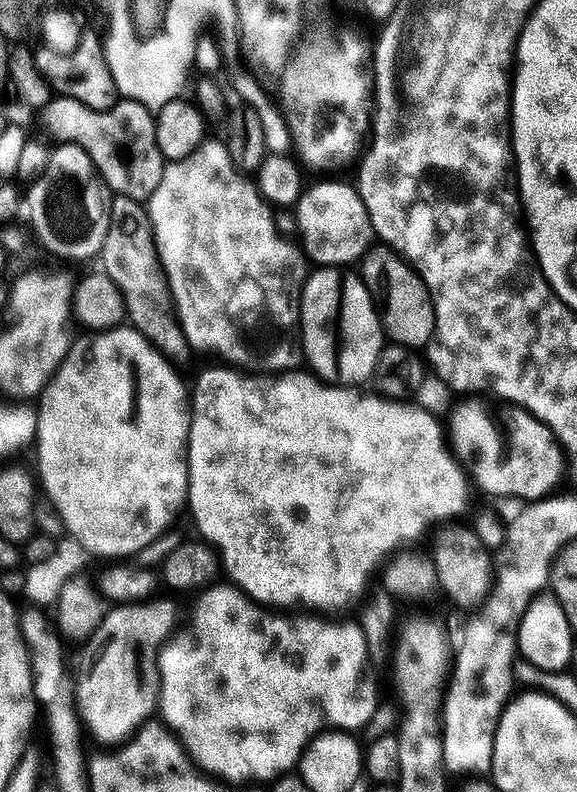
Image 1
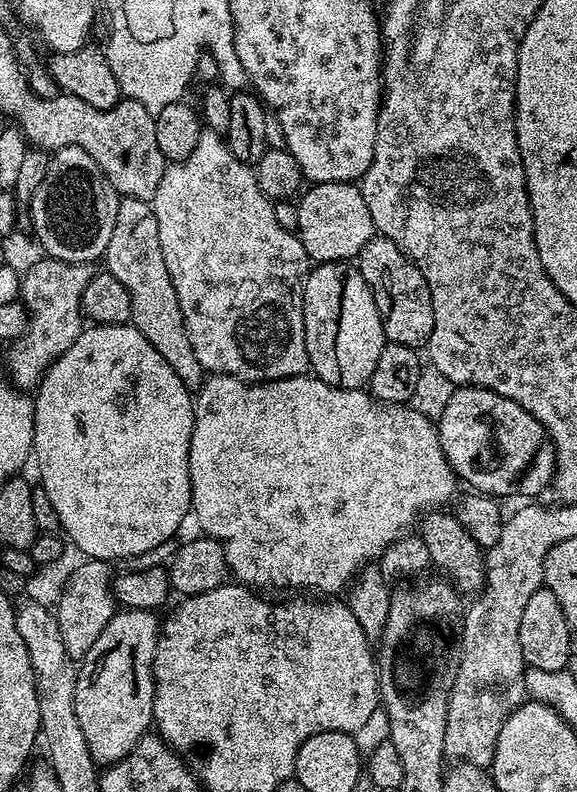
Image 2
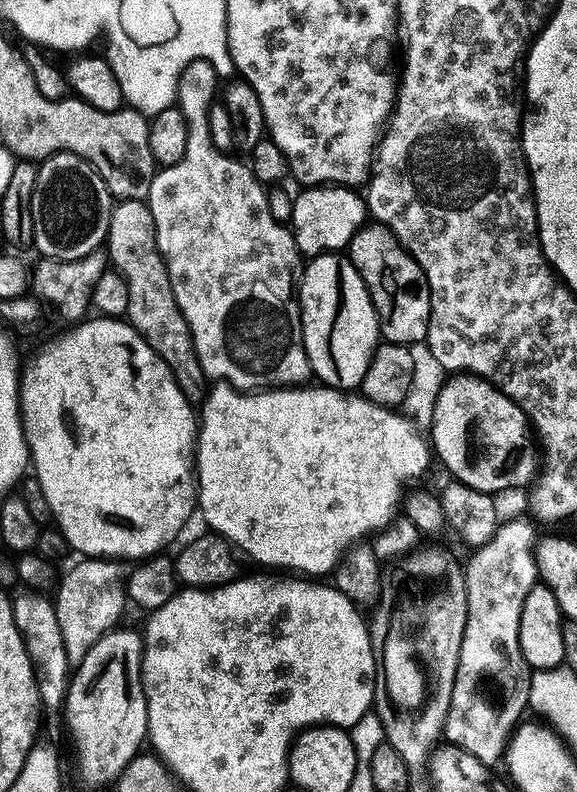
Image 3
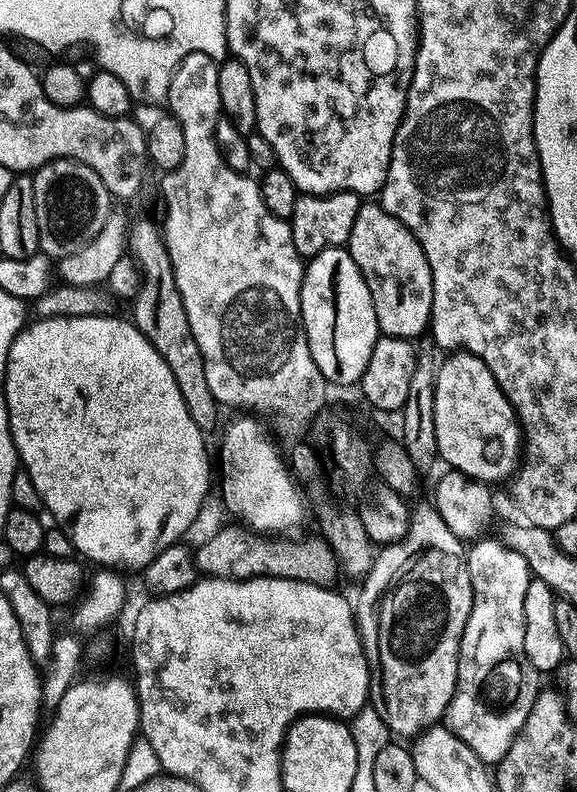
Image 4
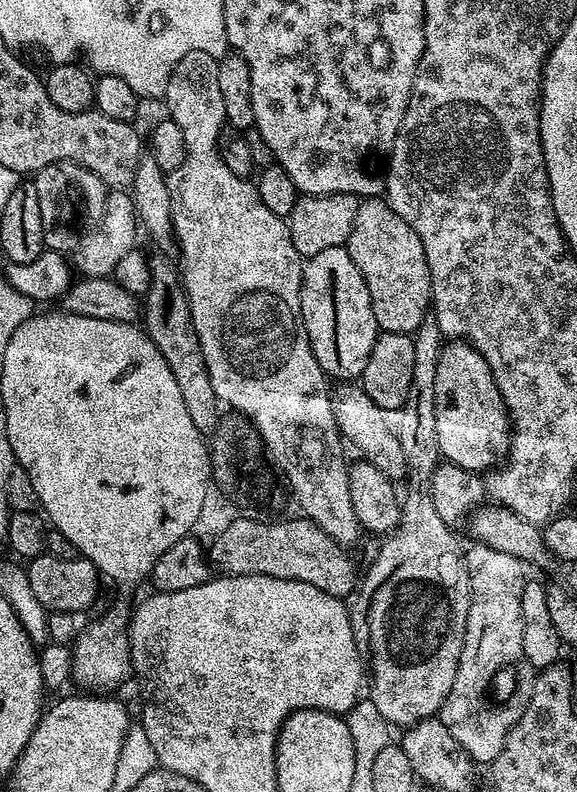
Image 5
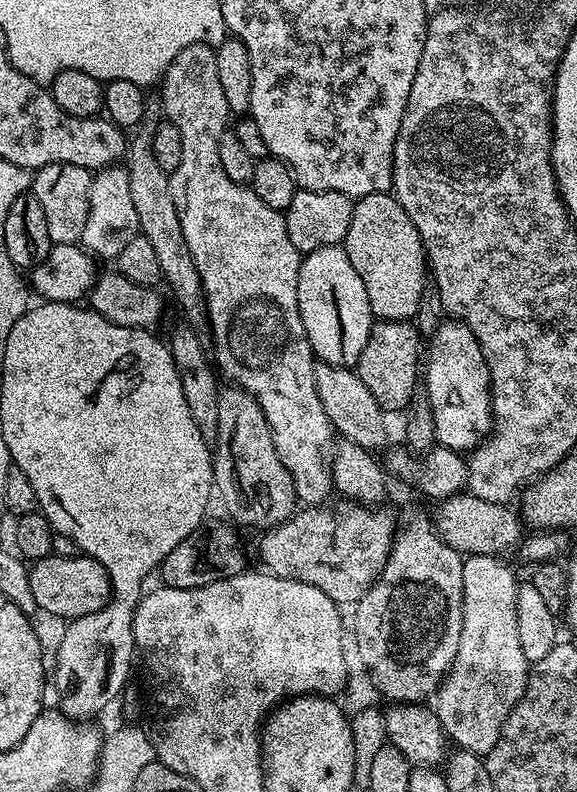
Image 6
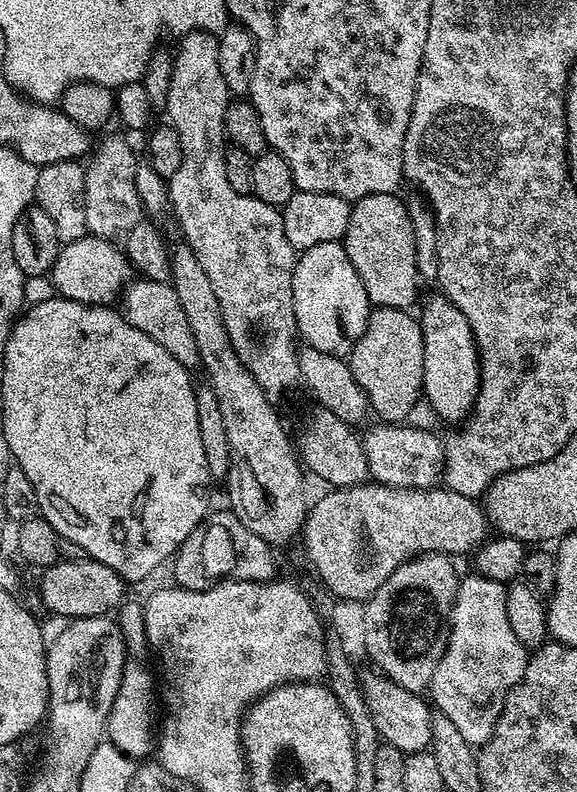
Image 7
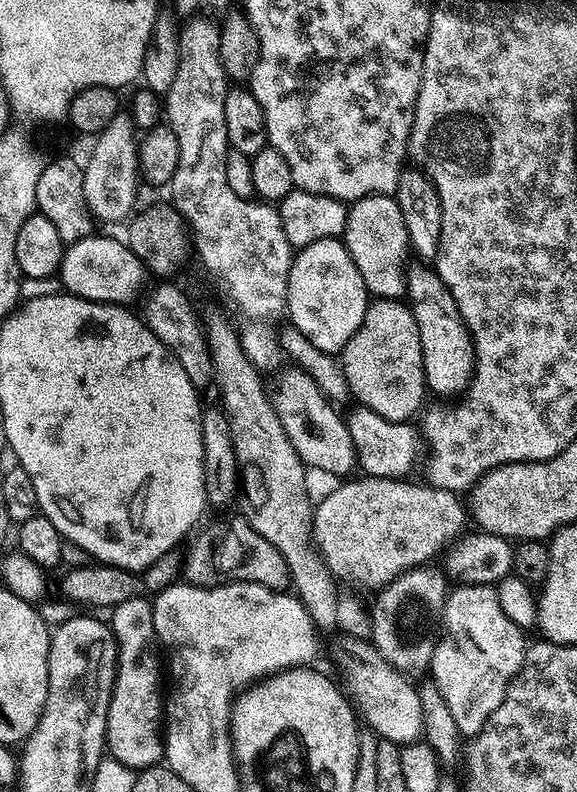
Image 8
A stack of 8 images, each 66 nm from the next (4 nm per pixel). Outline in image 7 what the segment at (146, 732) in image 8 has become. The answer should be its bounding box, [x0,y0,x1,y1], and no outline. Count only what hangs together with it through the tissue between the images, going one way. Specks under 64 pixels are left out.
[106,603,158,758]

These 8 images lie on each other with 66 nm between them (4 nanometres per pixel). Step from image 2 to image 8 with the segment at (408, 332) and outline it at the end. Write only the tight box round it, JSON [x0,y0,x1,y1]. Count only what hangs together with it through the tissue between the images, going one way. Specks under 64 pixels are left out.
[342,195,410,300]

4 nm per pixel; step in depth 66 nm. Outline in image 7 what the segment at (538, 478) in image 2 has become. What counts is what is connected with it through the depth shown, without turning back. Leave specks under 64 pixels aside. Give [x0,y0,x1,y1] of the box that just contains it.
[418,296,480,422]

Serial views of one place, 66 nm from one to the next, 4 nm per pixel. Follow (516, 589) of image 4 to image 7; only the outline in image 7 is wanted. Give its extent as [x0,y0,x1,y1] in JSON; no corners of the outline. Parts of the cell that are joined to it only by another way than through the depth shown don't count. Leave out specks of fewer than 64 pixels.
[430,574,530,746]

